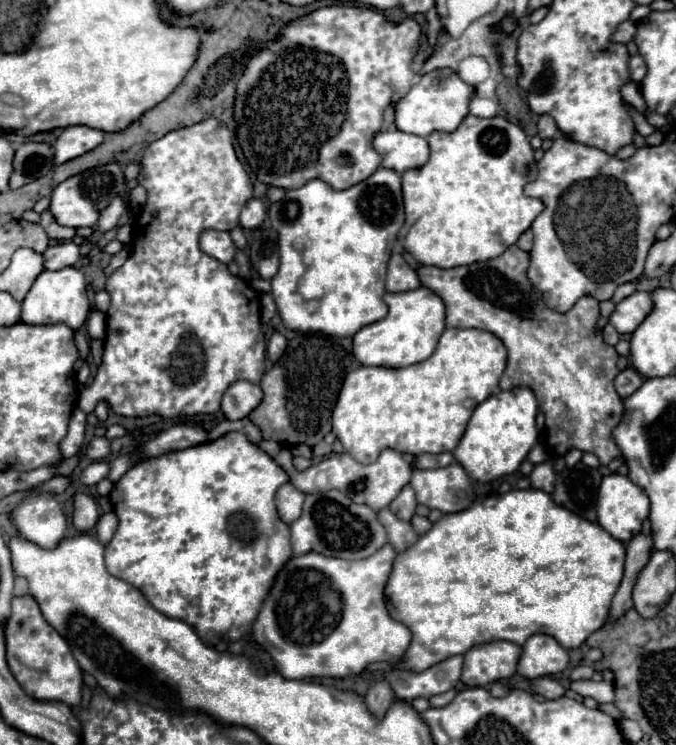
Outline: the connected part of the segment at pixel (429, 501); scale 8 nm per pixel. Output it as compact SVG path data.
M459 463L433 471L415 469L409 481L417 495L417 503L439 509L441 513L457 513L471 505L471 499L465 499L469 483L471 479Z

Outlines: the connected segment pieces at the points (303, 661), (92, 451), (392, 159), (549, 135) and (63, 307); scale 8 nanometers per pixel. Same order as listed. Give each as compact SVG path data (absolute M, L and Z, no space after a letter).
M391 545L381 547L381 551L369 555L369 559L359 561L325 557L311 551L297 557L293 555L281 567L253 623L253 639L271 655L277 671L285 679L347 677L363 671L369 663L395 661L401 657L411 643L411 631L389 617L383 593L395 555L397 551Z
M93 437L87 445L87 457L91 461L103 461L109 457L109 441L105 437Z
M399 129L377 133L373 139L373 149L381 155L383 159L381 165L397 173L405 173L407 169L421 167L429 159L427 139L419 135L403 133Z
M541 115L539 117L539 123L537 123L537 129L539 129L539 137L541 139L553 139L557 135L557 125L555 121L549 117L549 115Z
M65 267L59 271L43 271L29 293L23 299L21 309L21 321L31 325L53 325L53 323L65 323L71 329L79 329L87 315L89 315L89 297L87 297L87 281L81 271L75 267Z

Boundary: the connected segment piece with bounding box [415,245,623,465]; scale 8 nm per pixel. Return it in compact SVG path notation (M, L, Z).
M517 245L507 247L499 257L467 267L439 269L417 267L421 287L431 289L445 303L447 327L475 327L493 333L507 349L507 367L501 375L501 389L529 387L545 413L547 445L557 455L569 449L595 453L601 465L621 457L609 437L621 421L623 401L613 387L617 351L607 345L597 327L599 301L581 297L567 313L549 309L543 295L527 279L529 255Z

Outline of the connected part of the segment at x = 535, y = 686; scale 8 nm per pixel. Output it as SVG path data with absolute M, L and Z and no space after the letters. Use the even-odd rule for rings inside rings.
M551 677L531 679L531 691L533 691L533 693L539 693L539 695L543 695L543 697L547 697L547 699L559 699L559 697L563 697L563 693L565 693L565 689L563 689L557 681L553 681Z

